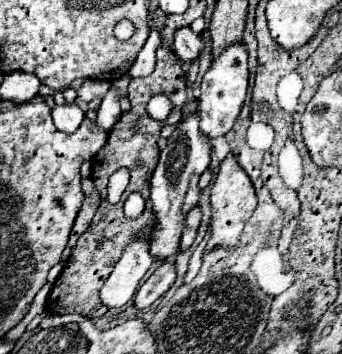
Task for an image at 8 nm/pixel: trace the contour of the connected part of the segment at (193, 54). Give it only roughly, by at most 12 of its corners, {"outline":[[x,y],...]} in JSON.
{"outline":[[192,28],[176,30],[174,52],[184,62],[200,56],[204,42]]}

